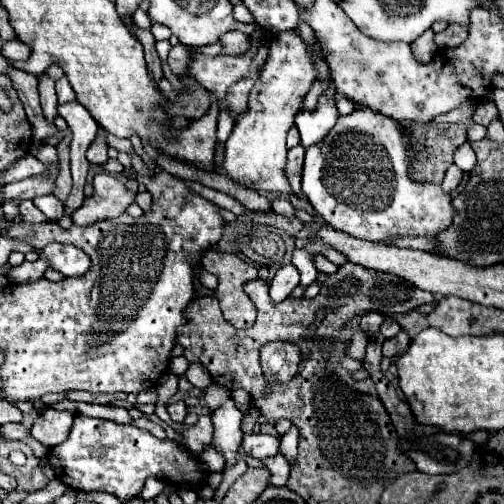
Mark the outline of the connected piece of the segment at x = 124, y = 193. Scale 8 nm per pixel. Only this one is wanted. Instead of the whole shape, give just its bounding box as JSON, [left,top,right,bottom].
[72,173,136,225]

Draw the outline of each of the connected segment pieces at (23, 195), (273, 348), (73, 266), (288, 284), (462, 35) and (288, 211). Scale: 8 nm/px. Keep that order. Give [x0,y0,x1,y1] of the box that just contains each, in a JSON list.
[[2,177,54,201],[260,341,300,385],[42,243,90,277],[269,263,298,303],[434,25,468,49],[272,196,296,218]]

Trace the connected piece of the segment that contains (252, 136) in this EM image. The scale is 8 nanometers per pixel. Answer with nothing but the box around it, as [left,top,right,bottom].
[222,31,314,195]

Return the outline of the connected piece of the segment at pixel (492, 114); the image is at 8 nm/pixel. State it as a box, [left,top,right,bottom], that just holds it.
[474,101,499,127]

